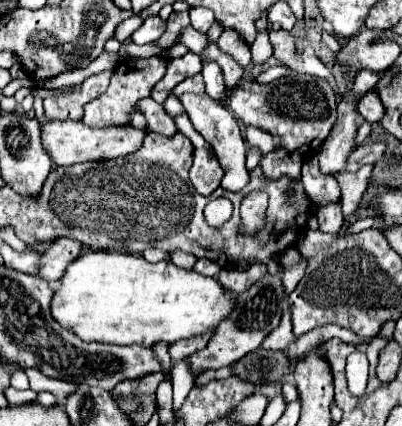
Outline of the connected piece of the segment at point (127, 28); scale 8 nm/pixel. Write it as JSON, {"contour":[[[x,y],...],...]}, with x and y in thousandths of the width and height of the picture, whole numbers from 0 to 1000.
{"contour":[[[328,38],[328,42],[308,47],[308,52],[299,56],[299,66],[289,70],[289,89],[294,89],[294,94],[313,94],[338,66],[348,66],[353,52],[358,52],[358,42],[348,42],[348,38]]]}

